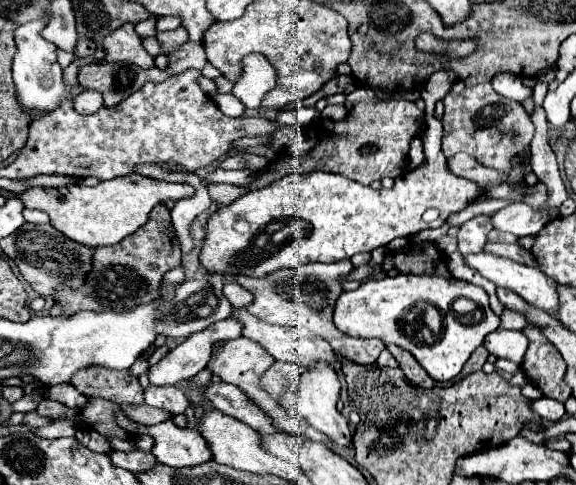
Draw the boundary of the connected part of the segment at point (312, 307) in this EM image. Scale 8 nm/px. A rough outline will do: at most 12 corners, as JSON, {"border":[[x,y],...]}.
{"border":[[351,260],[237,276],[259,320],[303,326],[339,358],[373,364],[385,344],[333,324]]}

